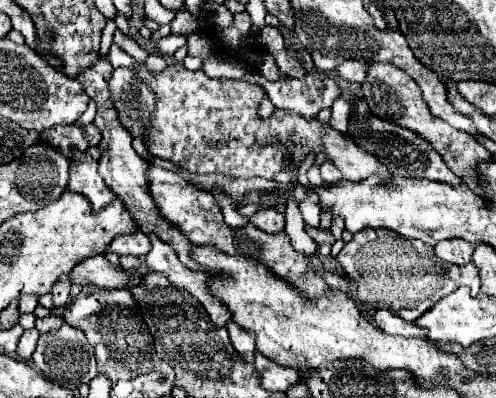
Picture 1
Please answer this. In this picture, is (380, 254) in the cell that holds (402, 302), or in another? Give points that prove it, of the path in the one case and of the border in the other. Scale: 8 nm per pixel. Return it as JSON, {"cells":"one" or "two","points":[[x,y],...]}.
{"cells":"one","points":[[397,281]]}

